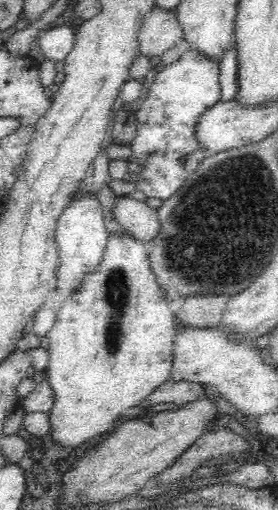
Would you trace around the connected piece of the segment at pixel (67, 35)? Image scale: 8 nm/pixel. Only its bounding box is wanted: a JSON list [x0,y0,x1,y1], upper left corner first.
[37,22,75,61]

